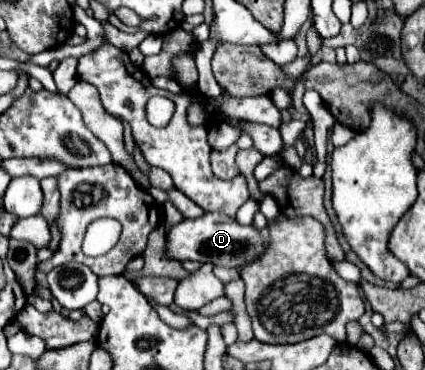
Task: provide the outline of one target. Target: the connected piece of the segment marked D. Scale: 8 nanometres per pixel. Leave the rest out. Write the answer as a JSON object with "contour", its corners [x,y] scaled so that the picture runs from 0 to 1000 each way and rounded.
{"contour":[[[482,573],[473,589],[431,595],[402,611],[402,622],[388,638],[388,692],[416,708],[468,703],[468,708],[501,708],[529,724],[553,724],[614,686],[619,686],[619,649],[609,622],[600,622],[591,605],[567,611],[553,600],[553,589],[539,589],[529,578]]]}

